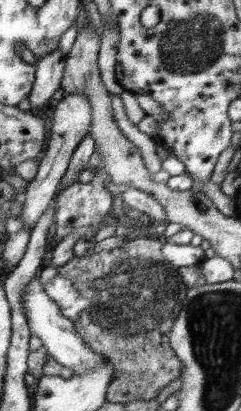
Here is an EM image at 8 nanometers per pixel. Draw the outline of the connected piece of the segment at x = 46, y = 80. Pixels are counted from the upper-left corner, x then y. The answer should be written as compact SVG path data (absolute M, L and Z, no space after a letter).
M57 47L53 53L45 55L34 64L35 82L28 96L31 109L39 109L47 105L47 101L59 91L66 59L66 55Z

